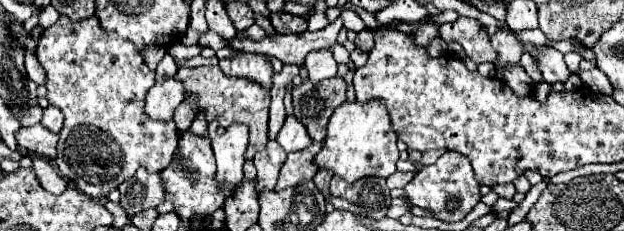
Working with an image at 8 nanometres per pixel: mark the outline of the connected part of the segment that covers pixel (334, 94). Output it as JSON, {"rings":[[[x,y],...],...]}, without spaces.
{"rings":[[[343,76],[329,78],[317,86],[305,80],[291,90],[293,114],[303,122],[311,140],[323,142],[327,136],[327,122],[337,106],[345,102],[345,80]]]}

